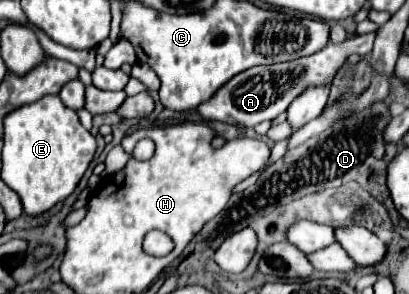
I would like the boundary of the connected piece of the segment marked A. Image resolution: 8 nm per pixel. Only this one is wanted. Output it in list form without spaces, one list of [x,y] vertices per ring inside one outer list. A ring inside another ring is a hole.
[[[375,33],[367,35],[355,35],[351,39],[345,39],[343,43],[329,43],[325,49],[295,59],[287,63],[275,63],[275,65],[257,65],[251,67],[239,75],[235,75],[229,83],[225,83],[209,101],[201,103],[197,107],[197,113],[203,119],[213,119],[213,121],[223,121],[235,127],[255,127],[263,121],[271,121],[283,111],[287,111],[289,103],[301,95],[301,91],[309,87],[327,87],[333,83],[337,73],[341,71],[343,63],[347,61],[349,55],[365,55],[373,49]]]

